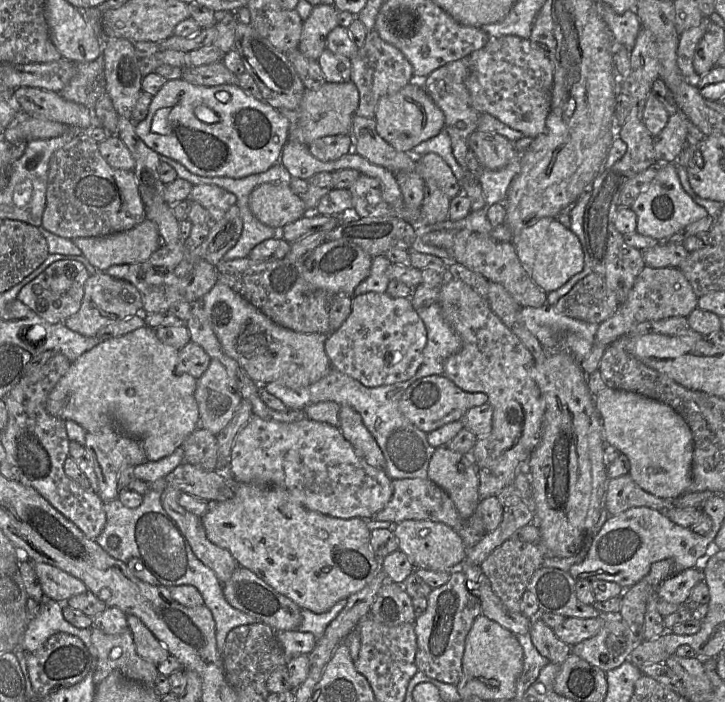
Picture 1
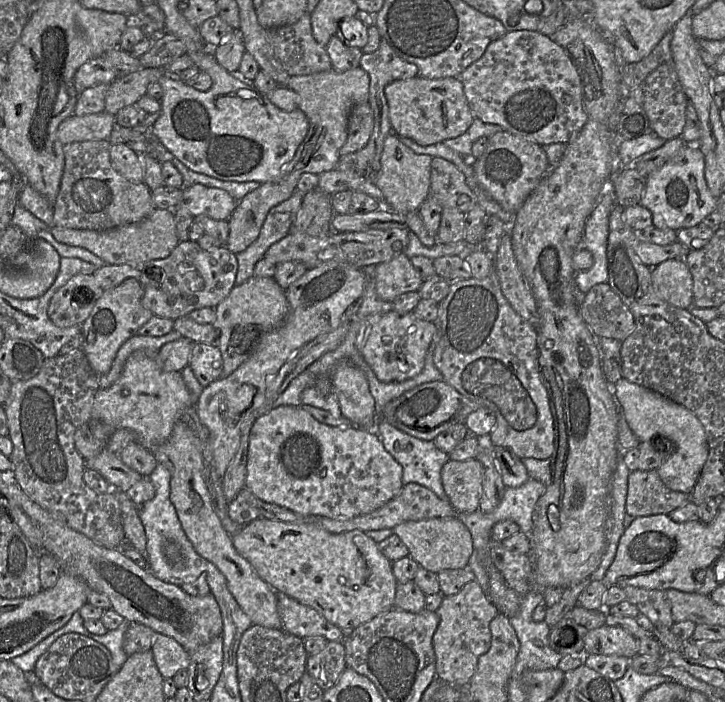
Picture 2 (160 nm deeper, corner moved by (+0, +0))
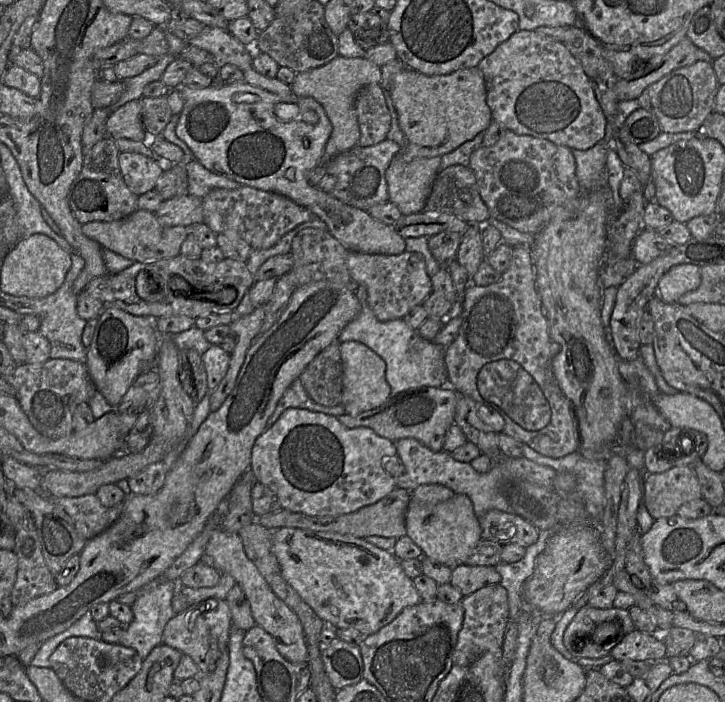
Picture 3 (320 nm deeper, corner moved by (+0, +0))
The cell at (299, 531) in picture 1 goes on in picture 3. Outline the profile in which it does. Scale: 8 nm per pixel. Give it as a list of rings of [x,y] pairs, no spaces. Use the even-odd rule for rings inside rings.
[[[283,527],[273,531],[272,551],[287,583],[325,625],[334,629],[354,629],[363,636],[368,636],[392,622],[406,607],[422,602],[413,580],[405,574],[400,560],[392,552],[378,548],[364,539],[338,533]]]

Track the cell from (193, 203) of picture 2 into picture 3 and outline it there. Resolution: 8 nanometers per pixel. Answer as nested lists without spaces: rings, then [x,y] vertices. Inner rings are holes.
[[[190,194],[177,195],[164,201],[153,214],[164,227],[190,228],[203,223],[202,199]]]

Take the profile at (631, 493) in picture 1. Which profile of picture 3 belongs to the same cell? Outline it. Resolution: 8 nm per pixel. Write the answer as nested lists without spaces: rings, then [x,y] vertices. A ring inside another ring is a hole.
[[[689,465],[644,476],[642,505],[654,520],[673,517],[683,504],[701,497],[698,477]]]

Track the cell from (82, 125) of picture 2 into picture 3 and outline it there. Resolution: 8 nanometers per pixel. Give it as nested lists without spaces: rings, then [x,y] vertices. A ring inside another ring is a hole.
[[[139,100],[127,102],[106,119],[107,138],[126,138],[145,142],[149,136],[146,133],[141,119],[141,104]]]

